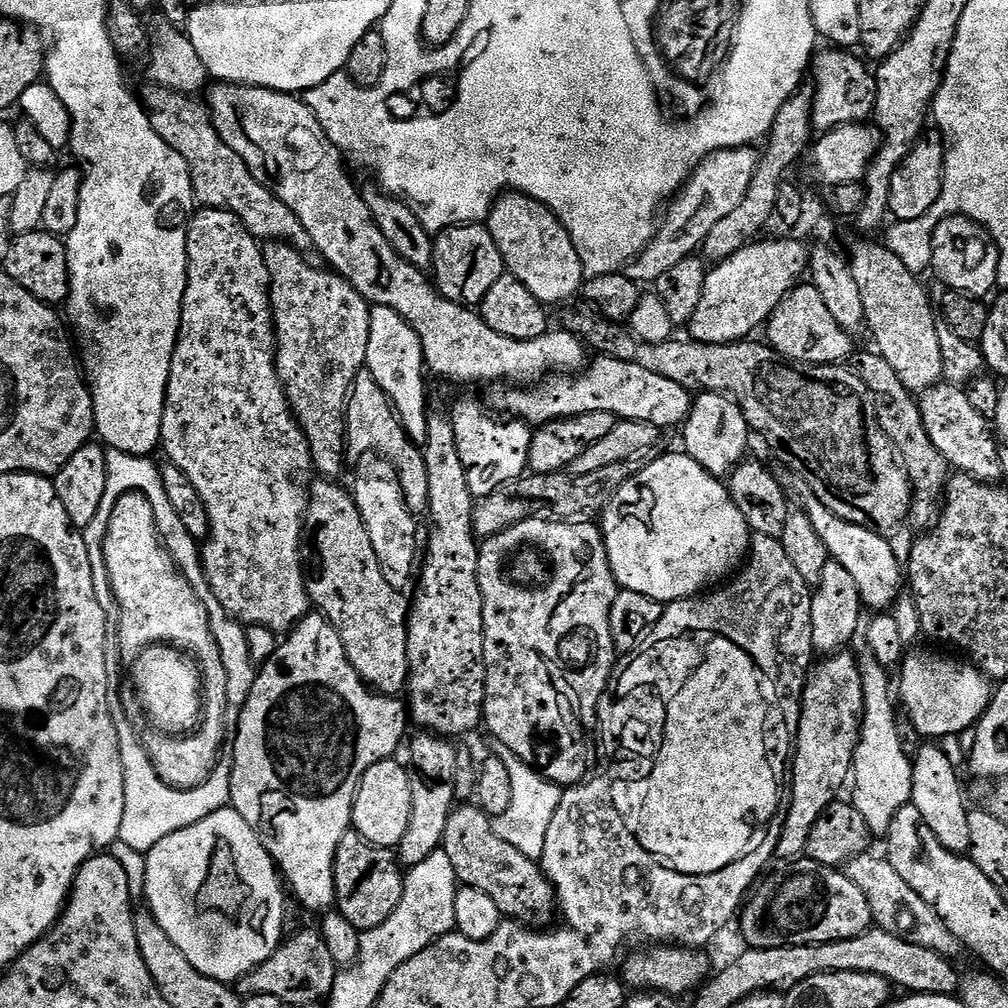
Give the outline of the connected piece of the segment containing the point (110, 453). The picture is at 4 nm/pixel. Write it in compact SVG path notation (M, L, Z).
M108 448L106 451L106 501L114 502L119 496L125 496L127 492L141 492L154 506L154 518L156 528L160 531L160 538L164 541L164 547L171 554L176 567L190 582L194 594L206 606L206 614L210 622L210 630L214 634L214 642L218 642L218 654L222 654L222 663L226 666L226 702L228 703L227 723L234 726L240 720L240 712L246 706L246 698L250 698L250 690L254 690L258 666L250 658L250 646L245 625L235 620L232 615L218 602L214 596L214 590L208 585L204 576L204 557L201 545L186 530L186 525L178 519L178 513L174 506L170 506L170 497L166 494L166 486L162 482L160 473L161 465L155 464L155 459L146 456L126 454L122 450Z

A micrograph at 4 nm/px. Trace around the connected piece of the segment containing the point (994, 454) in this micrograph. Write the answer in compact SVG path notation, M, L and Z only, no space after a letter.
M941 382L926 390L918 400L922 410L922 422L926 422L926 434L930 434L930 442L938 446L942 458L957 473L965 476L972 476L976 480L985 482L996 482L1002 477L1002 462L1000 461L1001 445L998 443L998 437L994 431L993 425L974 407L974 402L970 402L967 391L959 384L949 384Z

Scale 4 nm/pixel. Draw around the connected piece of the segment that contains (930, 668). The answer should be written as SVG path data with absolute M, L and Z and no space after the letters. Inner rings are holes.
M909 651L907 655L905 655L902 663L899 665L898 671L900 671L900 690L898 686L898 700L902 705L904 703L904 708L908 711L908 716L906 716L907 723L913 724L914 727L921 733L924 738L940 738L936 736L956 736L959 732L964 732L971 729L974 725L976 725L981 716L984 715L984 711L988 709L988 703L992 701L992 693L994 691L994 684L989 677L985 676L983 672L980 671L979 668L976 667L975 664L971 662L963 662L964 664L959 664L956 660L947 660L944 656L931 656L928 652L912 652Z

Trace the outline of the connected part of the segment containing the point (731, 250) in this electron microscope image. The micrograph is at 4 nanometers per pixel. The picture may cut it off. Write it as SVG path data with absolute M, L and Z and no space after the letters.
M801 86L801 88L780 107L774 120L772 131L766 140L768 149L763 149L760 157L760 165L754 174L754 182L750 184L750 190L746 190L746 194L742 198L740 205L737 206L731 214L726 214L726 218L722 218L722 222L718 222L718 226L714 226L714 230L710 230L710 234L704 240L702 245L702 256L705 261L719 262L726 258L730 258L734 254L738 254L738 250L742 250L747 244L753 243L753 241L763 233L760 231L762 231L771 220L774 220L776 216L776 203L778 202L778 190L780 189L780 185L785 183L786 180L784 172L790 171L792 163L794 163L803 152L805 155L805 153L809 151L810 145L813 143L814 129L812 127L812 106L815 102L815 98L815 87Z

